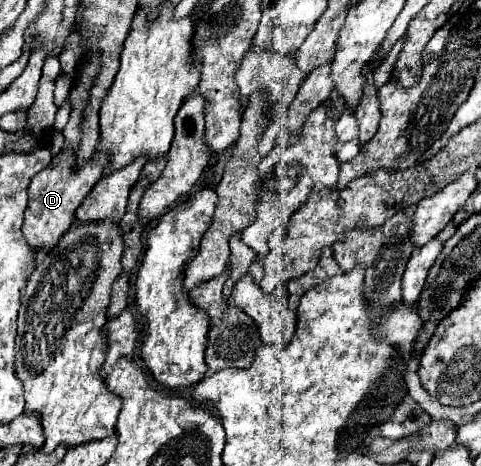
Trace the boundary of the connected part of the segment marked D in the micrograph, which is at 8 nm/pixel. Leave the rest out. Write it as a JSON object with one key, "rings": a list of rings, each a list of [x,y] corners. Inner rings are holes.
{"rings":[[[91,56],[91,60],[85,60],[85,64],[81,66],[77,82],[69,94],[73,112],[71,112],[71,118],[69,118],[65,130],[63,130],[65,144],[63,144],[61,152],[57,156],[53,156],[53,162],[45,170],[41,170],[29,184],[29,206],[25,210],[25,222],[23,222],[21,232],[27,240],[27,244],[31,248],[35,248],[37,252],[51,252],[51,248],[55,248],[59,238],[73,224],[75,210],[79,208],[83,198],[91,192],[91,188],[97,184],[97,180],[101,178],[99,164],[95,164],[95,160],[89,160],[89,164],[85,168],[81,168],[79,172],[75,172],[75,168],[73,168],[75,166],[75,148],[77,148],[79,136],[81,136],[79,124],[83,122],[83,108],[87,106],[91,80],[95,78],[97,70],[99,70],[99,56]]]}

